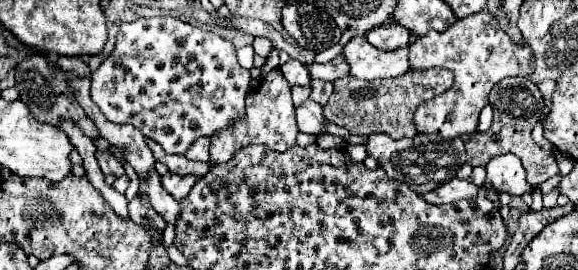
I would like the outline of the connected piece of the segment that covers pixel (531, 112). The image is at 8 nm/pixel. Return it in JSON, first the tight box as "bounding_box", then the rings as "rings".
{"bounding_box":[465,77,559,187],"rings":[[[507,77],[501,83],[497,83],[497,87],[493,87],[489,95],[489,103],[493,107],[493,125],[485,133],[479,133],[469,143],[465,143],[467,163],[471,167],[485,167],[493,157],[513,153],[523,161],[529,185],[535,187],[547,181],[549,177],[555,177],[559,173],[557,161],[549,157],[531,137],[531,129],[543,117],[543,109],[545,109],[545,101],[539,87],[525,77]]]}

